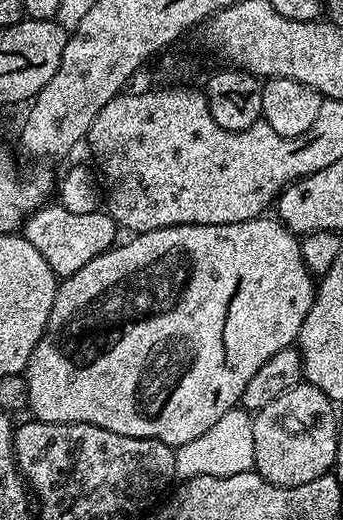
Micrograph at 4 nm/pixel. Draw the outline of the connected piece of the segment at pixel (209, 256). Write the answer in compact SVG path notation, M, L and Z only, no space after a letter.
M262 216L260 218L252 218L246 222L236 222L235 224L207 224L206 226L168 226L167 228L159 228L158 230L146 230L138 233L130 242L122 241L120 244L114 245L113 249L105 251L104 254L95 256L95 260L91 260L87 264L83 264L83 268L79 268L79 272L75 272L69 278L60 279L57 295L55 296L55 304L51 304L51 316L47 320L47 326L43 332L43 336L29 357L29 363L24 368L23 377L27 384L27 400L29 401L28 409L33 410L32 417L38 422L74 422L75 424L91 424L99 428L107 428L107 432L119 432L119 436L135 436L136 438L154 438L163 444L174 448L187 444L191 440L195 440L195 436L203 436L203 432L207 432L207 428L211 428L213 424L228 410L234 409L240 403L243 396L243 388L247 388L247 380L251 380L251 376L255 376L255 372L259 372L262 364L267 364L267 360L271 360L271 356L275 356L275 352L279 352L283 348L293 346L297 340L297 334L301 331L303 320L307 320L307 312L311 312L311 304L315 293L315 278L310 274L309 269L303 264L303 256L301 255L301 243L298 235L294 234L283 225L276 217Z

